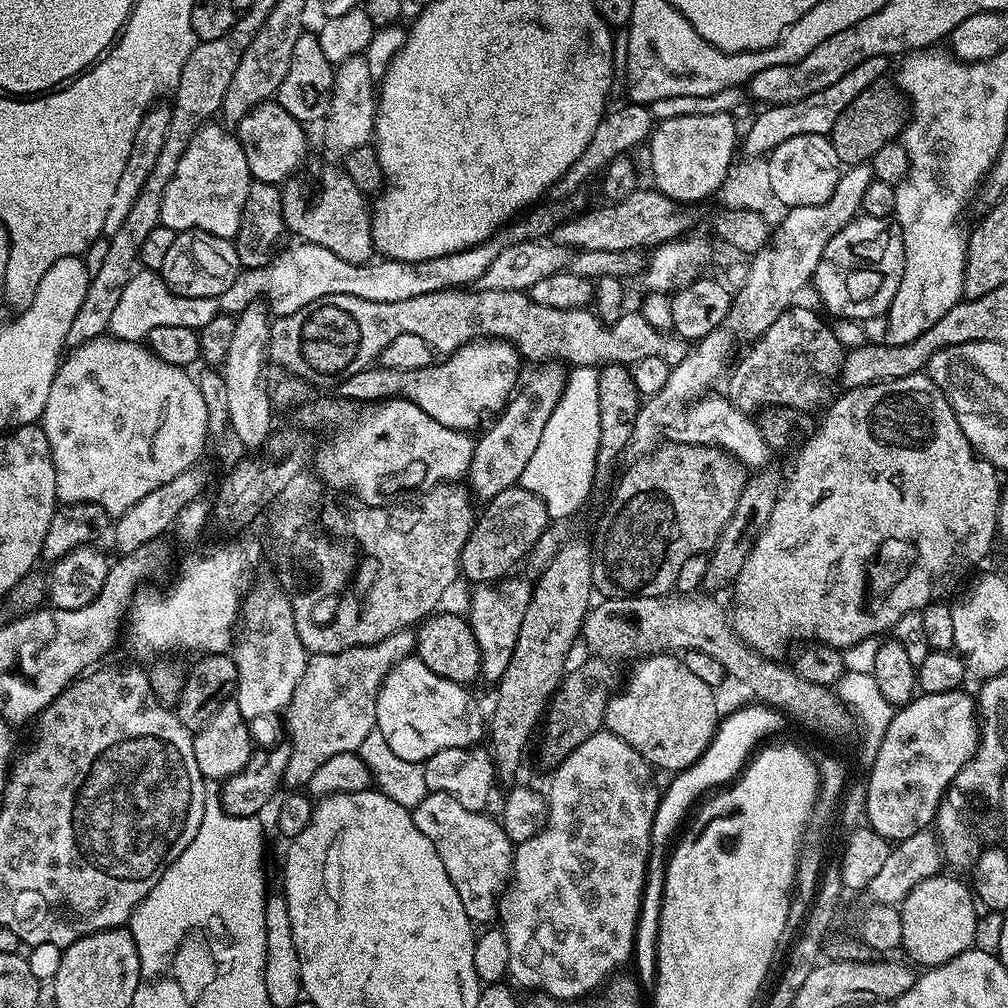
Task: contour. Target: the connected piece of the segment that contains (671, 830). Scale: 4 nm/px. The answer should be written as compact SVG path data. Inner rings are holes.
M758 702L743 706L743 708L734 711L734 713L730 713L728 716L723 717L719 721L715 736L711 740L711 745L700 755L699 759L691 764L690 767L684 769L681 772L675 773L669 779L671 780L670 784L667 786L667 788L665 786L663 789L660 802L658 804L658 810L655 811L654 822L651 823L651 850L648 855L647 874L644 880L644 892L643 898L641 900L641 914L636 925L636 943L633 945L634 964L636 960L636 970L638 972L638 974L636 973L636 978L643 991L653 991L656 985L656 944L660 933L659 915L664 901L668 847L671 845L670 840L672 836L674 835L674 838L677 835L676 830L679 828L682 820L684 818L685 820L687 819L687 810L691 808L693 803L694 806L706 794L704 792L710 789L710 791L713 791L714 789L727 785L730 781L733 781L747 765L751 754L762 742L760 740L766 735L772 736L782 731L785 726L788 726L787 717L783 712L779 712L775 708L771 708L768 705L762 705Z

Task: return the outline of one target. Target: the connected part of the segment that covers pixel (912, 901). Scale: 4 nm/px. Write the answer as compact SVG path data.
M939 874L928 877L916 886L898 905L902 922L902 952L913 965L924 964L925 969L948 964L958 954L968 951L976 943L977 901L967 883L952 876Z

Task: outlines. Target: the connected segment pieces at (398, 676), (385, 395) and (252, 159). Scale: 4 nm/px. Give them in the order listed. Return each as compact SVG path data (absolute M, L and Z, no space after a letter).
M415 654L407 656L393 666L378 690L375 728L382 732L389 748L407 762L426 761L438 750L475 748L485 739L486 716L476 709L468 690L434 674Z
M472 340L469 344L463 344L457 352L447 353L445 360L448 360L445 364L433 362L427 368L405 372L383 366L369 366L353 371L343 381L345 384L341 386L340 392L348 402L379 402L403 398L426 410L434 422L442 422L442 426L450 426L459 432L468 432L479 422L480 416L487 412L496 414L501 411L517 391L516 379L520 380L522 376L522 357L515 346L506 340Z
M275 102L258 104L239 120L238 139L246 154L253 181L280 186L295 173L292 171L303 162L304 151L308 148L304 128L301 121L294 119L282 105Z

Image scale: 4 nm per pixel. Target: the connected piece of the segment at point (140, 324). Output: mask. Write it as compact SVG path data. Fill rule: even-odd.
M140 268L123 287L122 296L108 323L108 330L119 340L134 342L143 341L150 330L159 326L186 326L198 330L221 311L220 303L214 296L190 298L176 295L157 271Z

